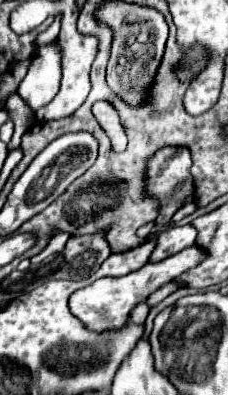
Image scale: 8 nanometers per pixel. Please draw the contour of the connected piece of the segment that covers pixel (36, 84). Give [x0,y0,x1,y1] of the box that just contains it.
[17,39,61,112]

